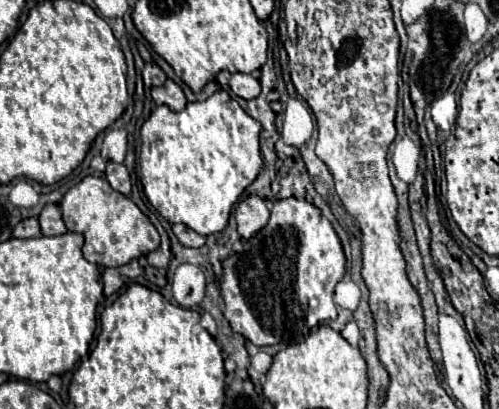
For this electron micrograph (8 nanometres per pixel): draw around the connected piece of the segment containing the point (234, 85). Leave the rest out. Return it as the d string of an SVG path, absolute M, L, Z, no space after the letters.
M232 73L228 81L228 87L232 89L232 93L236 97L242 97L246 101L250 101L250 99L260 95L260 83L258 83L256 75Z

